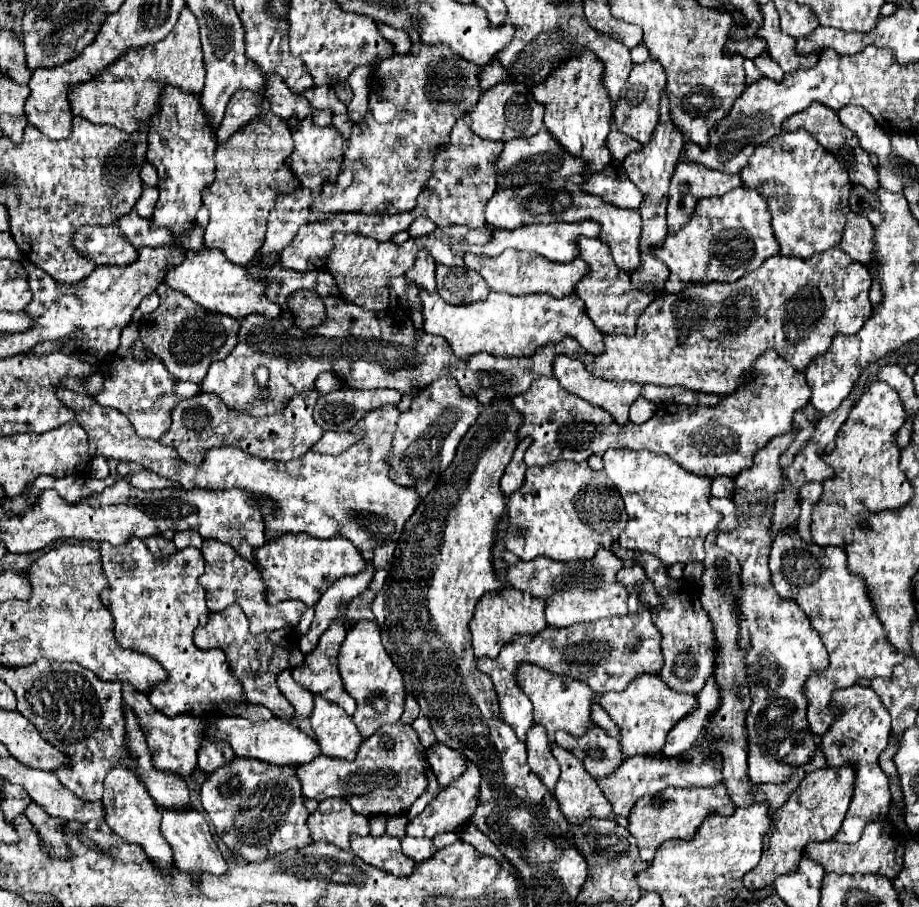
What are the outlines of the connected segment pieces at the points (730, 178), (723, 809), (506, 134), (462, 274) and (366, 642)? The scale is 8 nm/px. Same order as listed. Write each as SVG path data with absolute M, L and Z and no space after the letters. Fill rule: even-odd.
M679 160L675 166L675 172L671 176L671 186L669 186L669 206L667 206L667 224L669 232L677 230L681 224L685 224L697 204L697 200L705 196L723 196L729 190L737 188L741 184L739 174L725 174L725 172L715 172L703 164L693 164L691 160Z
M719 784L715 788L675 788L675 786L669 786L669 788L665 788L663 796L661 794L643 796L635 802L635 806L631 808L631 814L629 814L627 830L637 840L641 860L651 862L655 856L655 848L659 848L659 844L663 844L665 840L671 840L671 838L689 840L691 836L695 836L699 824L709 814L731 816L731 812L735 812L735 806L731 804L731 798L727 796L727 790L723 784Z
M495 84L487 92L481 94L479 102L471 112L471 130L487 140L511 140L519 136L537 134L543 128L543 106L533 100L533 94L523 84ZM507 106L507 118L505 118Z
M437 264L437 290L449 304L467 304L477 300L475 284L483 284L483 278L469 268L451 268Z
M359 620L355 628L349 630L339 650L339 674L343 678L345 690L357 702L353 720L363 738L373 736L383 724L393 724L401 718L407 696L403 676L393 664L391 656L385 652L379 636L379 626L373 620Z

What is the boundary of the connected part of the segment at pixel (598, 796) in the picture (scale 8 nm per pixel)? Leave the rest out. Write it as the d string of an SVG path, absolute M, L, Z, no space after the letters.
M551 744L551 752L553 752L555 760L561 766L561 776L559 776L559 782L557 782L555 790L553 790L553 796L559 802L559 810L565 816L565 820L569 824L581 824L587 816L607 818L611 814L611 804L607 802L607 798L599 790L595 778L583 768L583 762L577 756L571 756L571 752L559 748L557 744Z

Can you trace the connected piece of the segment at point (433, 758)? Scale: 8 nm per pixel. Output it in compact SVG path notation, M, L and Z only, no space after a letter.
M437 744L429 750L429 764L439 780L439 786L447 786L451 780L463 774L463 758L465 756L461 752L455 752L443 744Z

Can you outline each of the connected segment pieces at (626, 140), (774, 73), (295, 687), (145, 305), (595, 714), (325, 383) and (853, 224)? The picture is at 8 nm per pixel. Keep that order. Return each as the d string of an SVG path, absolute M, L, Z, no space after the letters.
M611 130L611 140L607 140L611 144L611 152L615 152L615 160L623 162L623 156L631 154L631 152L639 152L641 144L637 140L631 140L629 136L623 136L623 132Z
M761 54L757 60L753 60L755 66L759 68L759 72L765 76L765 78L771 78L775 82L779 82L783 78L785 72L779 68L779 64L775 64L771 58L767 58L765 54Z
M291 670L279 674L279 690L281 690L283 696L287 696L287 700L295 706L295 720L293 720L295 726L297 726L303 718L309 718L309 716L311 716L313 694L307 692L307 688L299 686L299 684L293 680Z
M151 292L149 296L145 296L145 298L141 300L139 308L135 310L135 318L137 318L137 320L139 320L139 318L143 318L145 314L153 312L157 306L159 306L159 294L157 294L157 292Z
M597 700L591 702L591 720L593 720L595 724L599 724L601 728L607 728L607 732L611 732L611 734L619 740L619 732L617 732L617 728L615 728L615 724L611 724L611 718L603 712L603 708L601 708L601 704L599 704Z
M321 374L319 380L315 382L315 390L319 390L319 394L321 392L331 392L335 388L341 388L339 380L335 378L335 374Z
M849 212L845 234L839 248L857 262L867 260L867 256L871 256L871 236L873 232L871 232L871 226L865 222L865 218L855 212Z

